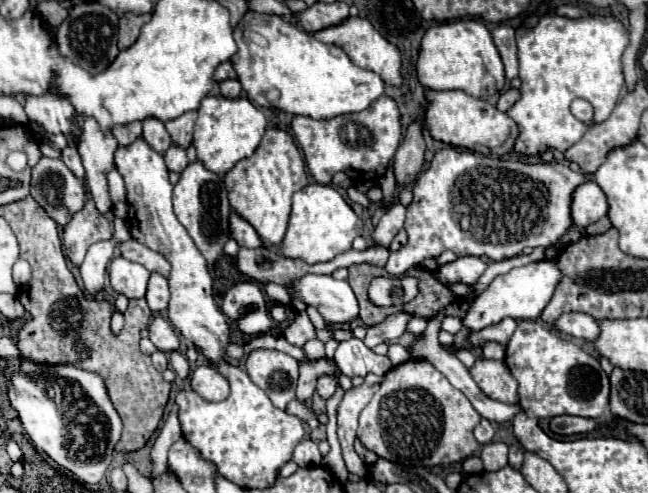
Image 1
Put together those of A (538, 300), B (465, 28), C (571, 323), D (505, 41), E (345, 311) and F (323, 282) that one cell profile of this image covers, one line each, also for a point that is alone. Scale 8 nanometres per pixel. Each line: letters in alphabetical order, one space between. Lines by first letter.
A
B
C
D
E F

